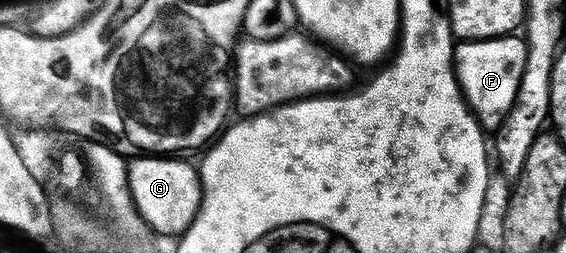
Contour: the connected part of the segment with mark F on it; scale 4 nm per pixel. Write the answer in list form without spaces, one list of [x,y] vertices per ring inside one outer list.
[[[519,37],[487,39],[483,43],[460,42],[455,49],[455,78],[463,90],[463,98],[480,127],[498,132],[517,101],[521,77],[527,64],[527,44]]]

